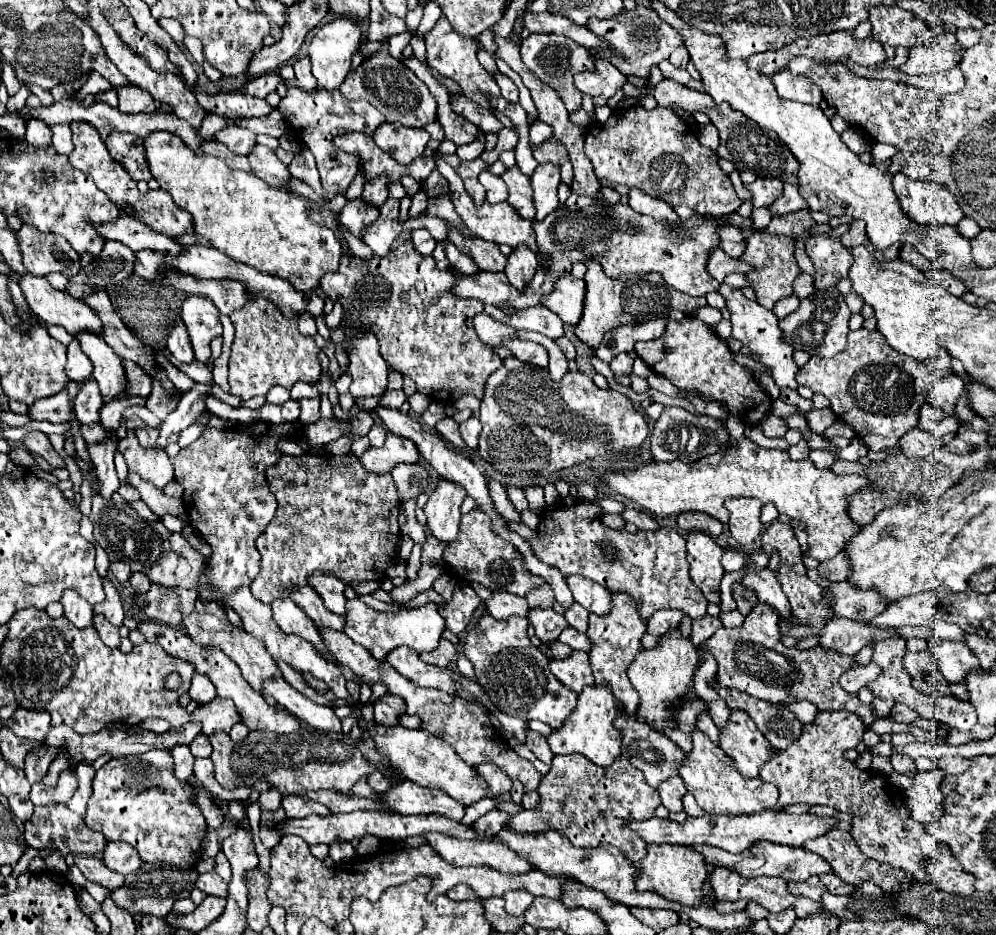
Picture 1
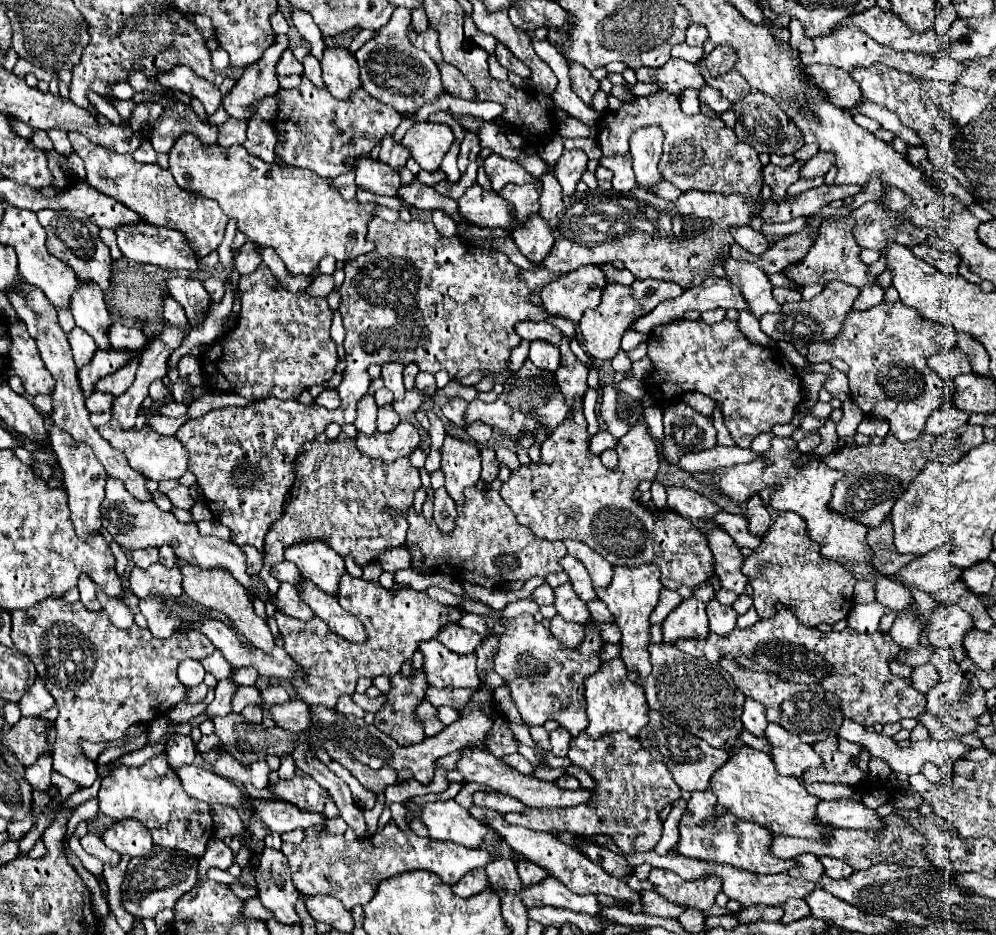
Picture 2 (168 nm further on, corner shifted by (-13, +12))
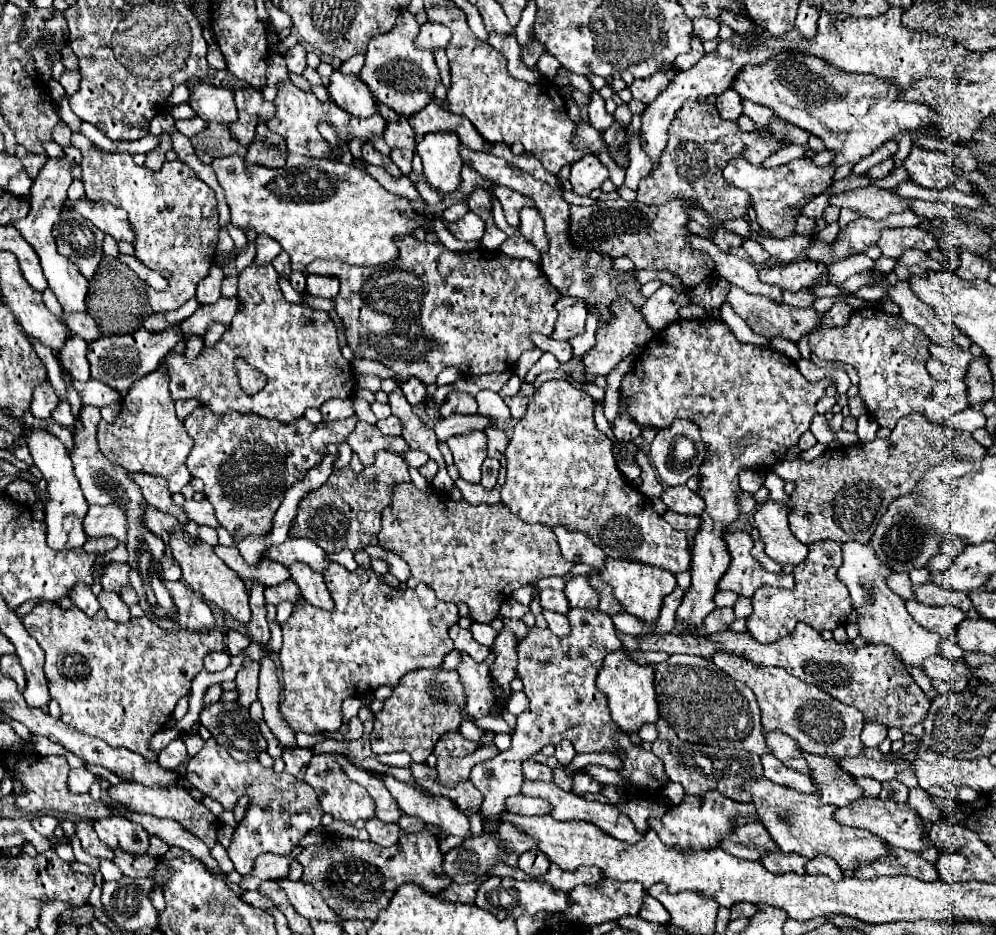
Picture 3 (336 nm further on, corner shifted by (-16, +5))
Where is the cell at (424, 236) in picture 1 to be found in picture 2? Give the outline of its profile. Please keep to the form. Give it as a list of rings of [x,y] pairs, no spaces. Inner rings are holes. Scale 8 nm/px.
[[[441,210],[433,212],[431,220],[433,220],[433,224],[441,236],[457,236],[457,226],[453,226],[453,220],[445,218],[445,214],[441,214]]]

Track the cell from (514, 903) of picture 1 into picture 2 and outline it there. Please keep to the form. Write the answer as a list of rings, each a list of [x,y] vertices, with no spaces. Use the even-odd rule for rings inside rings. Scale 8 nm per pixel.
[[[531,860],[525,862],[525,866],[517,866],[517,872],[519,872],[519,878],[521,878],[523,886],[539,884],[539,882],[543,882],[549,876],[549,874],[545,874],[545,870],[541,870],[541,866],[537,866]]]

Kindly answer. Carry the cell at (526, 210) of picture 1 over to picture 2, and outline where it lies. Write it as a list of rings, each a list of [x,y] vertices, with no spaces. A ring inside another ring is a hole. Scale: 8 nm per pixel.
[[[537,184],[505,186],[505,190],[501,190],[501,196],[513,204],[513,214],[517,214],[521,222],[539,212],[539,194],[541,188]]]

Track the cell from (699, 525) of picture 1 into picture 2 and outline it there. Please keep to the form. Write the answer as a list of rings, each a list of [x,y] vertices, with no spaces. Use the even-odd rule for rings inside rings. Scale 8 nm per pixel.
[[[667,488],[667,506],[689,520],[711,520],[721,512],[715,502],[687,488]]]

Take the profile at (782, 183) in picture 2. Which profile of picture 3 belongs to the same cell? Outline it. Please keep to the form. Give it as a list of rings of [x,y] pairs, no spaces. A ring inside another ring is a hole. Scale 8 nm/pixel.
[[[736,157],[724,167],[724,179],[728,183],[744,189],[746,193],[750,193],[758,225],[764,229],[766,235],[776,237],[776,239],[784,239],[794,233],[796,227],[780,227],[780,225],[786,223],[792,207],[802,205],[806,199],[812,199],[812,197],[818,197],[820,193],[824,193],[832,185],[834,173],[836,173],[836,165],[830,163],[826,167],[818,167],[812,163],[810,157],[794,159],[794,161],[774,167],[774,169],[766,169],[762,165],[750,165],[750,161],[746,161],[744,157]]]

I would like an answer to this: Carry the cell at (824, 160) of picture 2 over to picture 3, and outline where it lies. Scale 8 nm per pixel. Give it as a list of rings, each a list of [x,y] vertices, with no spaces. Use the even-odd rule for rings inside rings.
[[[784,49],[760,65],[744,65],[744,69],[740,69],[740,73],[736,75],[732,89],[748,101],[772,107],[780,119],[790,121],[790,123],[806,129],[808,133],[818,135],[826,143],[828,149],[834,149],[838,153],[836,159],[832,161],[836,167],[840,167],[844,163],[858,163],[862,157],[872,155],[882,143],[894,139],[900,131],[906,131],[906,129],[928,127],[933,129],[935,136],[938,137],[934,127],[938,123],[942,123],[940,109],[934,111],[924,103],[908,103],[908,101],[898,99],[902,89],[888,79],[848,73],[848,71],[842,71],[838,67],[832,67],[830,63],[822,61],[820,57],[792,51],[792,49],[790,51]]]

